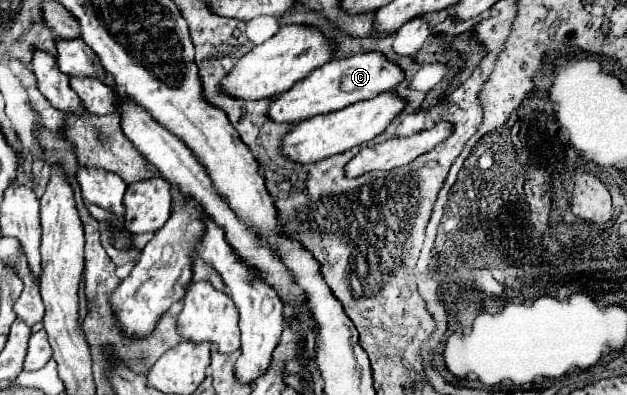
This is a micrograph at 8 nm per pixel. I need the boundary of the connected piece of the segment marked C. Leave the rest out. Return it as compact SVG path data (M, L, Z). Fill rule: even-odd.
M362 53L362 55L338 59L338 61L328 61L328 65L318 67L306 79L298 81L292 89L278 95L270 103L266 115L274 123L296 125L314 115L332 113L332 111L344 109L352 103L372 99L384 91L392 91L396 87L396 83L400 83L402 79L404 79L402 69L398 69L398 65L390 63L382 53Z

